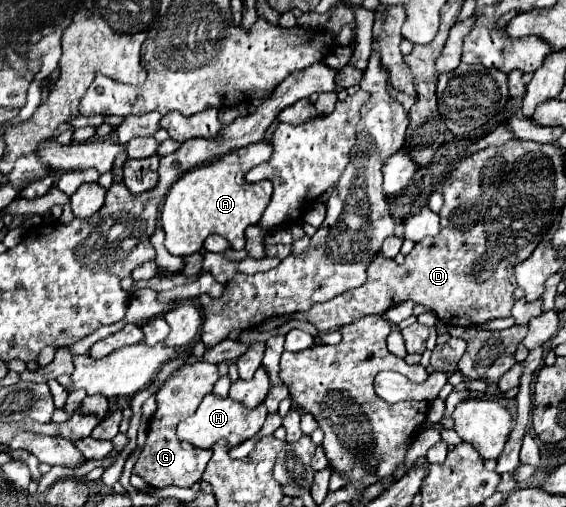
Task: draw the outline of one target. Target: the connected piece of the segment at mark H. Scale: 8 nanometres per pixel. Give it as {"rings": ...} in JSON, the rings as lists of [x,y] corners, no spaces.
{"rings":[[[208,393],[204,397],[204,401],[200,403],[200,407],[196,409],[196,413],[178,425],[178,439],[188,441],[202,449],[212,449],[214,443],[218,443],[220,439],[226,439],[230,447],[236,447],[238,443],[254,437],[260,431],[266,415],[268,415],[268,411],[266,411],[264,403],[254,409],[248,409],[242,403],[232,401],[230,397],[218,397],[214,393]]]}

